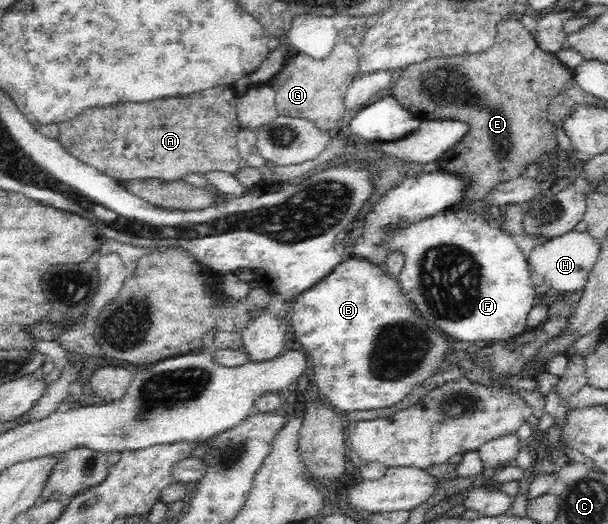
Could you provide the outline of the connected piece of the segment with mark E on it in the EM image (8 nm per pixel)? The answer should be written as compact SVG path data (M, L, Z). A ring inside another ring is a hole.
M509 20L498 24L494 44L484 52L464 53L458 56L430 56L422 62L410 64L393 74L390 86L392 96L406 110L422 121L452 120L468 125L460 150L446 150L438 156L438 171L462 181L464 202L482 199L484 194L500 182L506 182L522 172L522 168L544 152L557 148L558 141L550 129L549 108L554 98L572 79L572 72L562 64L555 53L542 50L532 33L520 21Z

